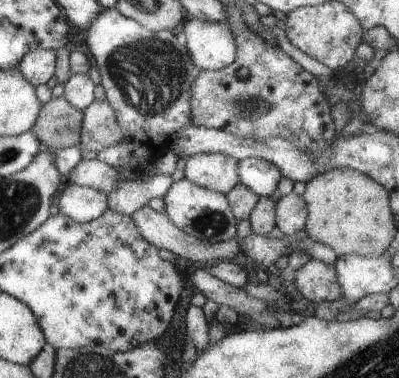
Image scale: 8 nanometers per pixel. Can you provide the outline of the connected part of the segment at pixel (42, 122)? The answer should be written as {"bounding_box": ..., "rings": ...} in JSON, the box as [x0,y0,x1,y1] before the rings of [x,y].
{"bounding_box":[33,96,84,149],"rings":[[[63,96],[41,106],[33,132],[44,149],[80,147],[84,110],[75,109]]]}

